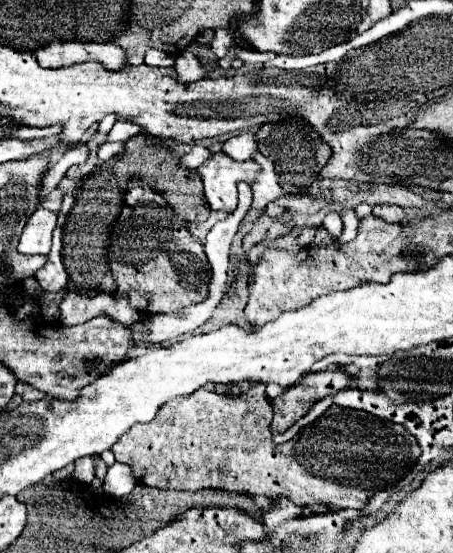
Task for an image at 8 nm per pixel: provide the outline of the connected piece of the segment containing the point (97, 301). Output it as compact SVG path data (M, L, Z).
M65 289L61 301L61 323L79 325L97 315L109 315L123 325L133 325L141 319L141 313L131 307L127 297L115 297L115 293L97 293L85 295L77 289Z

